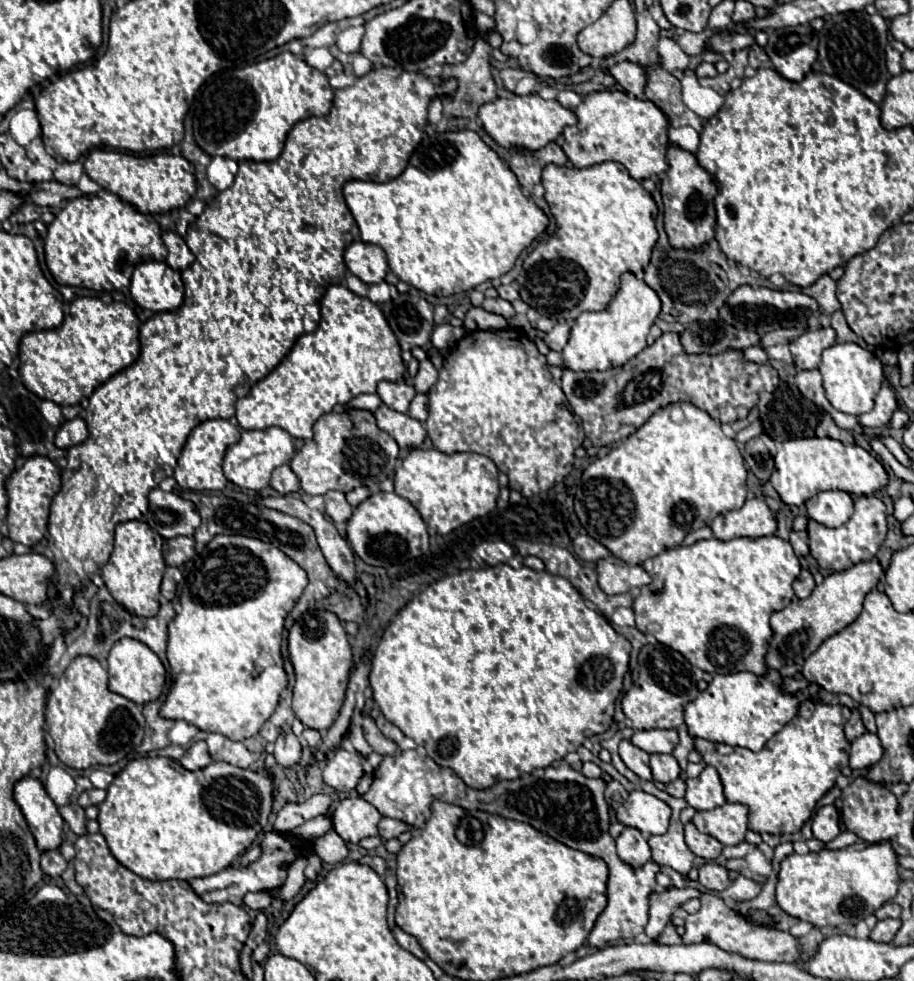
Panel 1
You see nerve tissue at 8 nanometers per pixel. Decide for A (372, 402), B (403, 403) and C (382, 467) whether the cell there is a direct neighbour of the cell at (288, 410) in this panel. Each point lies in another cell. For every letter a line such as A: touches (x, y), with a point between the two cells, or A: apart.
A: touches (359, 395)
B: touches (388, 381)
C: touches (314, 423)

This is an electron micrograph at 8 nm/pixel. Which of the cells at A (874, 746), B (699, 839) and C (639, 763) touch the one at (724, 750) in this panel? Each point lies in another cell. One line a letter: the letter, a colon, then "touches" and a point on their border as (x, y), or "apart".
A: touches (849, 752)
B: apart
C: apart

